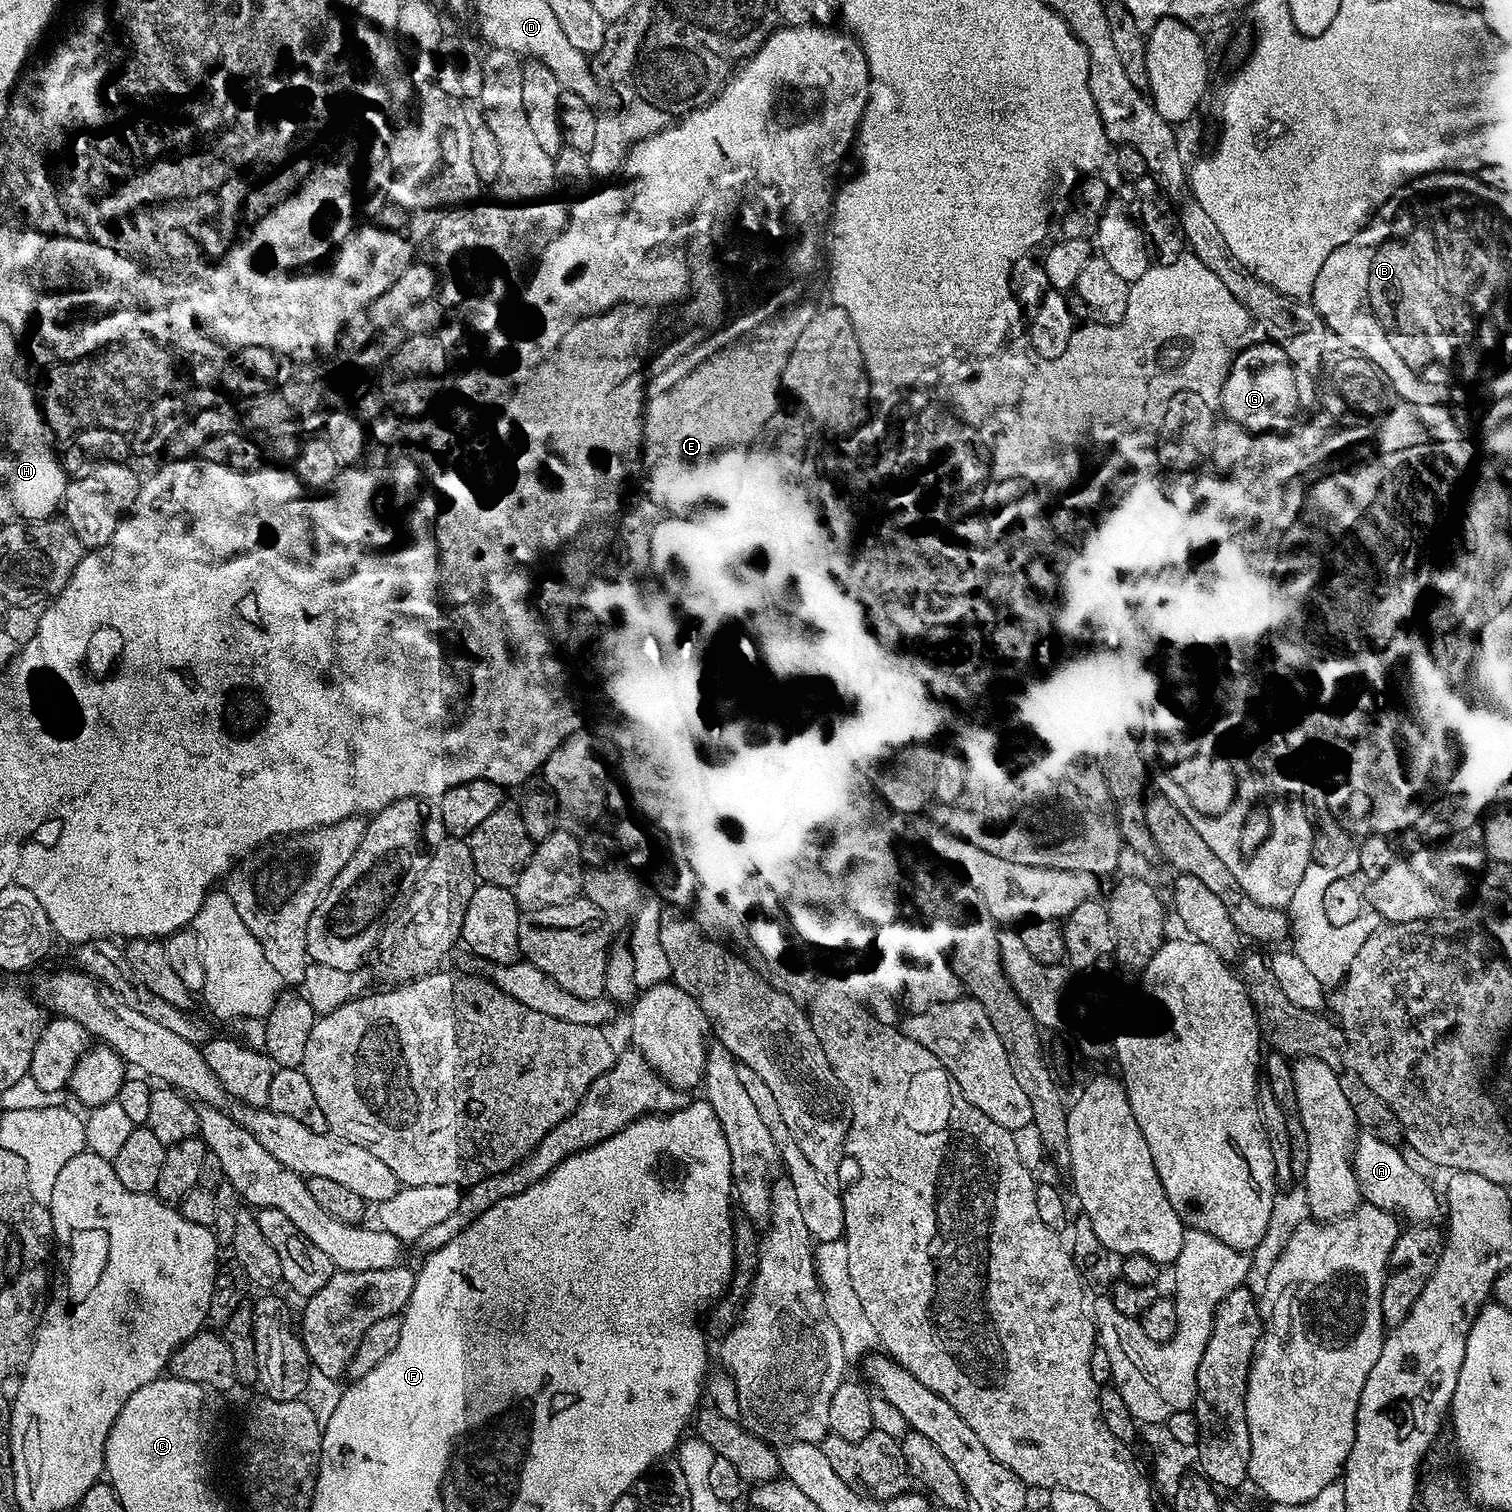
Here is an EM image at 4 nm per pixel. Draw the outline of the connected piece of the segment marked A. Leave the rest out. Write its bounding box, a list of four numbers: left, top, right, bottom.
[1352,1131,1442,1226]

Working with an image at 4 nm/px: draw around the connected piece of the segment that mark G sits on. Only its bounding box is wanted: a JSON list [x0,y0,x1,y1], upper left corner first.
[1220,340,1298,434]

